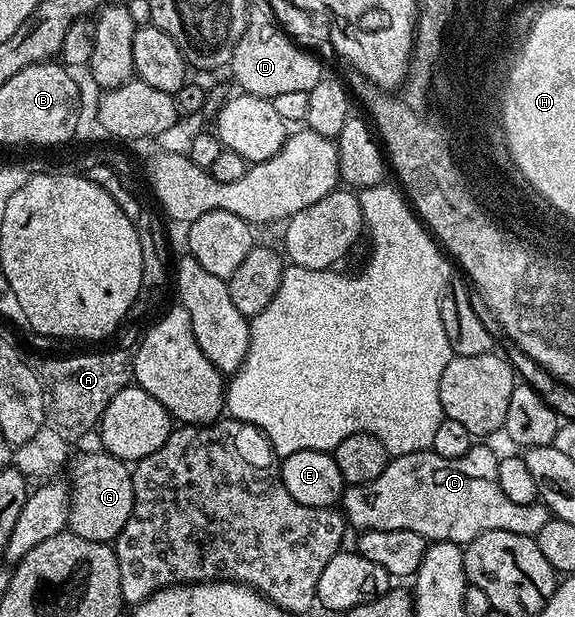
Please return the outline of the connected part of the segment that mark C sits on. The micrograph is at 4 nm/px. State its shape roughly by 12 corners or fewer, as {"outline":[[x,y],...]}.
{"outline":[[399,454],[340,509],[355,531],[465,544],[536,536],[541,501],[512,504],[499,455]]}

